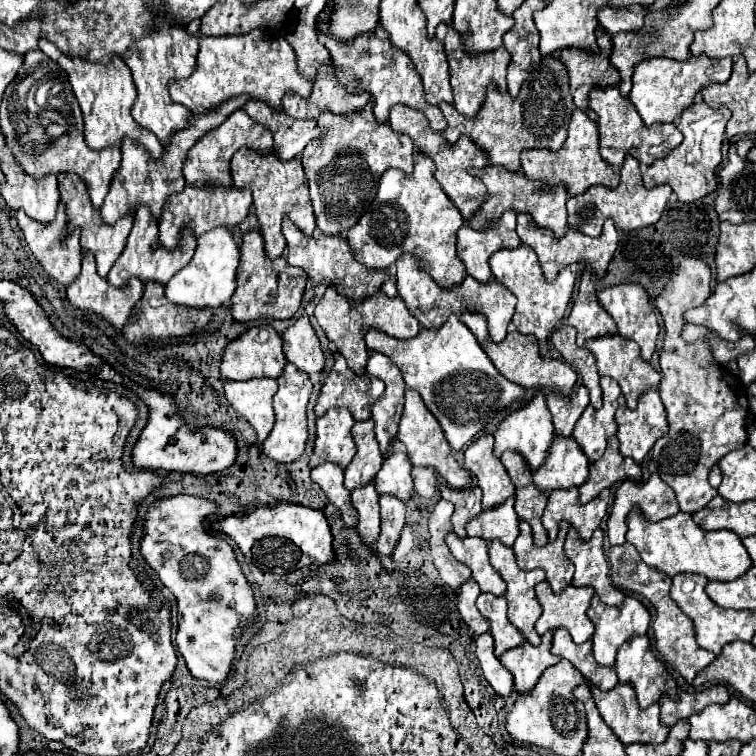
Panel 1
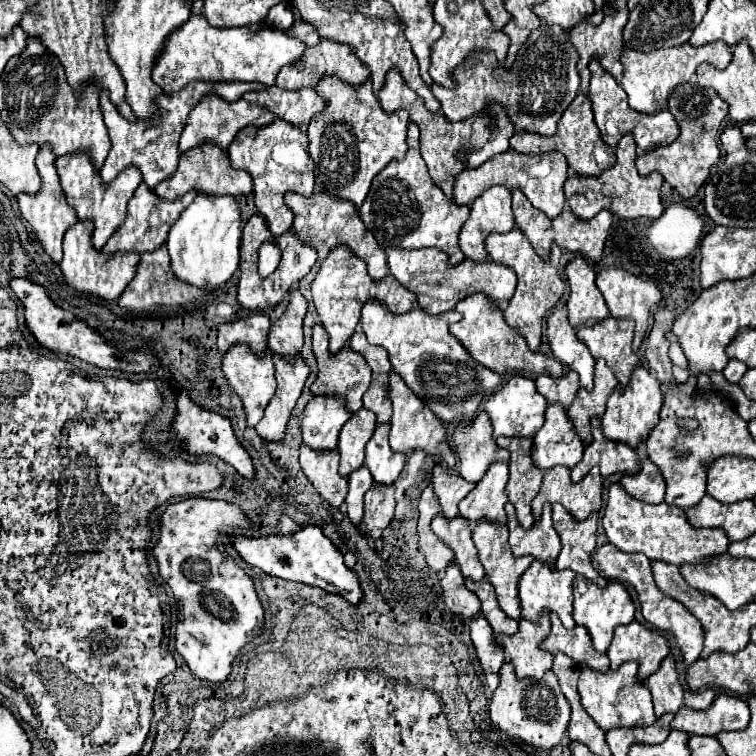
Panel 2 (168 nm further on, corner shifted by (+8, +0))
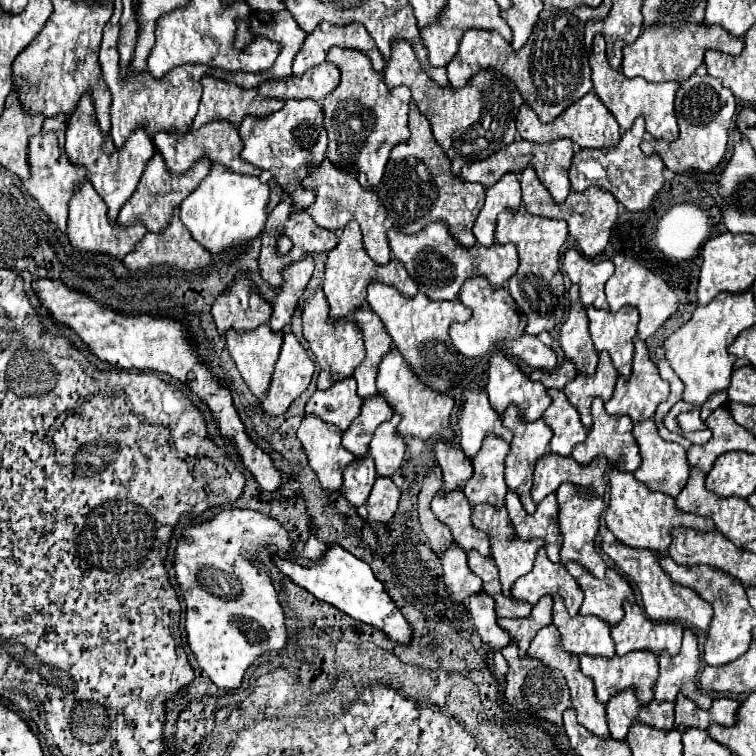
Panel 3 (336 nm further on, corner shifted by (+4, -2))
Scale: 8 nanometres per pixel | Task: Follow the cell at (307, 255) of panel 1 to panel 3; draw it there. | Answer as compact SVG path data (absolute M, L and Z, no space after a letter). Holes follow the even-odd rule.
M324 158L320 166L312 168L312 172L302 180L302 186L316 192L316 200L308 208L308 212L310 212L310 216L314 218L314 222L320 228L336 232L336 230L342 230L350 220L356 220L360 224L360 228L362 228L364 250L372 256L372 260L376 264L388 264L390 248L388 248L386 226L384 226L386 210L378 202L376 192L366 192L350 172L342 172L340 168L330 164L328 158Z

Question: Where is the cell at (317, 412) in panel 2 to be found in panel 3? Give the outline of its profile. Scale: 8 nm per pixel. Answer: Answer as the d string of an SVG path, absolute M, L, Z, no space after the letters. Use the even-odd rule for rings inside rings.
M348 378L332 384L328 390L316 390L306 404L306 414L336 424L342 432L360 414L362 400L356 394L356 380Z

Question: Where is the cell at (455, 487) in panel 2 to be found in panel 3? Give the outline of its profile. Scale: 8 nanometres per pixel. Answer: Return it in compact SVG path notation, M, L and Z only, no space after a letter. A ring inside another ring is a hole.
M438 442L434 452L444 474L444 490L462 490L466 480L472 476L472 462L464 456L460 446L452 446L448 442Z

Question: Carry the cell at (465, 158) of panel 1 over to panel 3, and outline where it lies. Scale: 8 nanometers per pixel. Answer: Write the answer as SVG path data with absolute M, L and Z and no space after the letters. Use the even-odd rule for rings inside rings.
M394 42L392 56L384 68L384 82L390 90L396 86L410 88L418 110L422 110L422 114L430 120L436 144L446 152L452 164L452 174L460 174L466 162L486 160L486 156L492 156L498 148L516 140L514 122L524 100L514 84L498 72L480 72L460 90L452 90L450 86L440 88L422 72L412 46L408 42Z

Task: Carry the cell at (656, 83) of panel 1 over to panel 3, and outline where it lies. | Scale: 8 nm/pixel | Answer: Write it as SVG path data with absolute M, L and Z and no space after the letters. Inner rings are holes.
M686 24L678 32L666 26L646 28L638 40L624 50L622 74L628 78L642 76L648 82L668 82L668 80L684 80L696 72L702 64L702 56L706 50L720 50L722 54L740 56L744 42L742 38L732 38L720 26L704 26L704 24Z

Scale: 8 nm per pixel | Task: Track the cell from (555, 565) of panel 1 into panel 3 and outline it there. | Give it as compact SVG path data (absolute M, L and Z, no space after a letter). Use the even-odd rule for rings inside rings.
M512 490L506 494L506 510L508 516L514 524L516 536L520 536L522 540L544 540L544 548L546 554L552 562L558 562L558 550L562 546L562 534L558 528L558 504L556 504L556 494L546 496L534 516L526 514L526 510L522 508L518 494L514 494Z

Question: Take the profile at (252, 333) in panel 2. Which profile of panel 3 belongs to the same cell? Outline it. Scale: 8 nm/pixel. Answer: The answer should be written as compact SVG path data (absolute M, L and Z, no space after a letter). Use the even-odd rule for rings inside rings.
M240 276L214 302L212 316L220 334L226 334L228 328L248 330L270 322L272 306L252 290L256 290L254 284L246 276Z

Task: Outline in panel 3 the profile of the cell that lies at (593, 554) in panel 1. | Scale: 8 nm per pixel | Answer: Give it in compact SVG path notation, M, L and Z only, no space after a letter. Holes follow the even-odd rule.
M564 482L558 488L556 498L558 498L558 508L560 508L558 524L560 524L560 532L564 536L564 544L562 544L562 550L560 550L560 564L578 562L592 576L604 578L606 564L604 564L604 560L600 558L600 554L596 552L596 546L594 546L594 540L596 540L596 534L598 534L598 526L600 526L600 514L604 510L604 500L596 498L592 494L580 496L578 490L572 484L568 484L568 482Z

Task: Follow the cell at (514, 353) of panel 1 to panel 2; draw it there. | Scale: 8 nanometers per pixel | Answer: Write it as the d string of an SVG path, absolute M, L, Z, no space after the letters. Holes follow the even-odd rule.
M472 294L464 300L460 300L456 304L456 310L464 316L460 322L452 324L450 326L450 334L458 338L458 342L462 346L466 346L468 354L480 362L482 366L490 368L492 372L498 372L498 374L504 374L504 372L532 372L532 374L550 374L550 376L562 376L564 370L562 370L562 364L546 354L534 354L526 340L514 330L510 328L506 322L504 322L504 316L500 312L500 308L496 308L492 304L492 300L486 296L486 294Z

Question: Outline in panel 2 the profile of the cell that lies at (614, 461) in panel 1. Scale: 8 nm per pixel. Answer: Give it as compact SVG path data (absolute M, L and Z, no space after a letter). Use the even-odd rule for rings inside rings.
M592 418L590 424L592 424L592 442L584 448L584 454L578 466L572 468L572 482L580 482L588 474L588 470L596 464L600 466L602 476L610 476L616 472L634 474L638 470L634 450L624 442L608 440L602 434L600 418Z

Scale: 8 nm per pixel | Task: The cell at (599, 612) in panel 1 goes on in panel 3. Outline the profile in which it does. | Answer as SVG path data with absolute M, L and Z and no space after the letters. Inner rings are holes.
M570 562L566 564L566 570L584 592L584 604L580 608L582 616L598 616L600 620L608 622L608 626L614 626L624 616L624 602L636 602L630 584L614 570L608 570L604 580L594 578L580 564Z

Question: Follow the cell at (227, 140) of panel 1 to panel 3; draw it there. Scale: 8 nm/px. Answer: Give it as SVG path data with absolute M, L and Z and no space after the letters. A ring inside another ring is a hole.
M208 76L202 78L202 86L204 92L202 92L198 114L192 124L192 132L196 132L202 124L214 120L228 120L230 124L240 126L240 122L246 116L266 118L284 106L282 100L262 98L256 90L242 90L236 84L228 84L224 80L216 80Z

